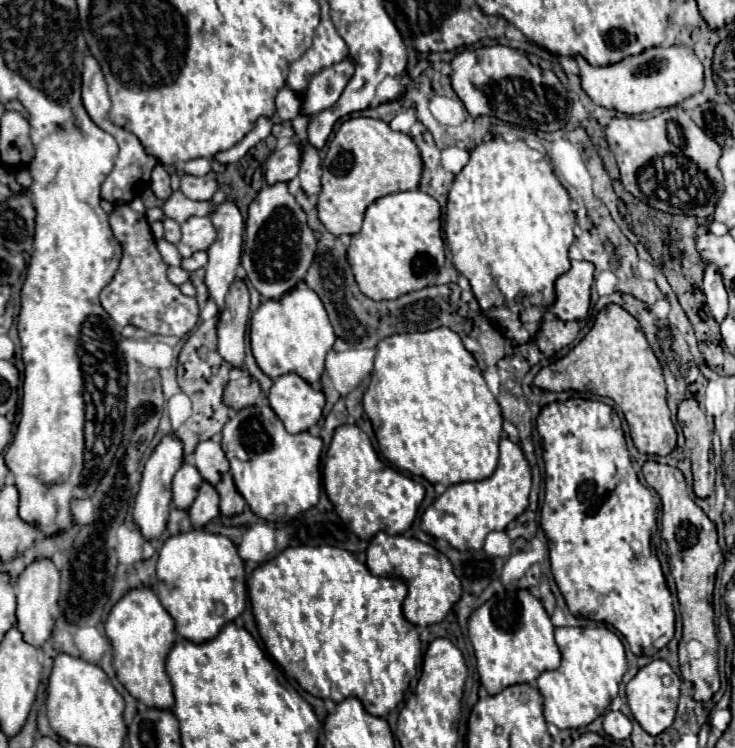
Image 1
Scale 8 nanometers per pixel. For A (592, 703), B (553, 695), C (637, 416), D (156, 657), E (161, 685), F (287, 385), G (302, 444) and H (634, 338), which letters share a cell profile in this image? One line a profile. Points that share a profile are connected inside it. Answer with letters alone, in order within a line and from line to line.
A B
C H
D E
F
G

